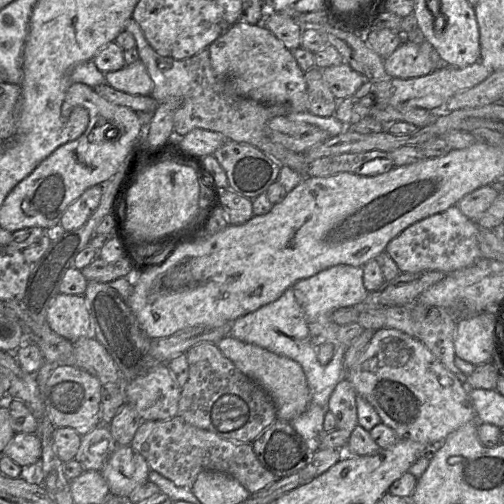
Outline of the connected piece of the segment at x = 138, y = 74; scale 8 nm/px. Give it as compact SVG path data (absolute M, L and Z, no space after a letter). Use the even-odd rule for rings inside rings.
M139 59L120 70L105 73L106 82L113 88L137 95L151 95L153 81Z

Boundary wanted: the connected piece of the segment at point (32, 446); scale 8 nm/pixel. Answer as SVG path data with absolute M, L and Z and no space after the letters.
M15 433L2 454L24 469L30 469L41 459L42 443L36 433Z

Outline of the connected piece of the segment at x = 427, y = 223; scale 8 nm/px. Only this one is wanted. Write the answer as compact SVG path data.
M457 206L413 223L386 246L387 253L401 272L441 271L445 274L466 268L483 258L478 245L478 224L467 218Z

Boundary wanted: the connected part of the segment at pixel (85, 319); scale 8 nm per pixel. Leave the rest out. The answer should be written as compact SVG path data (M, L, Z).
M59 293L47 310L46 321L52 331L69 341L93 337L93 323L83 295Z

